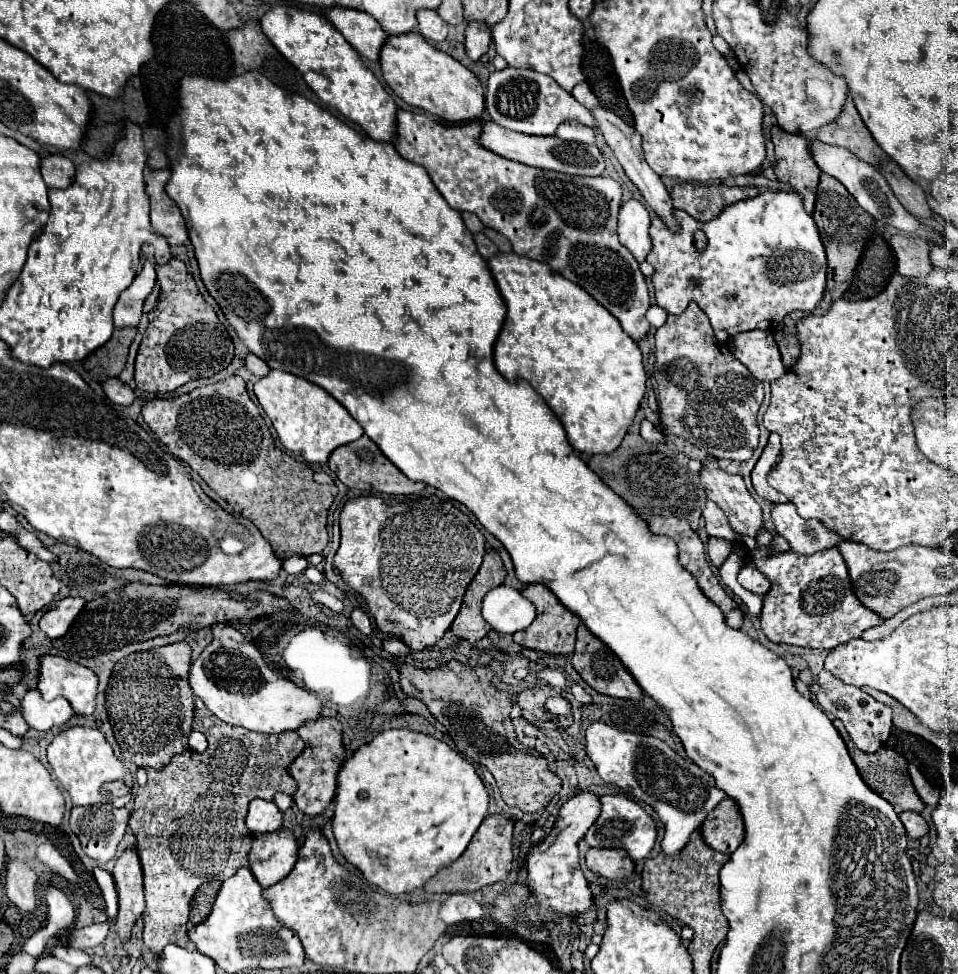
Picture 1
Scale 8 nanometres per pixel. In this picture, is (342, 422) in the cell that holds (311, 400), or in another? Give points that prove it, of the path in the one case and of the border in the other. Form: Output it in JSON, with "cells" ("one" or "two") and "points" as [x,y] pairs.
{"cells":"one","points":[[334,422]]}

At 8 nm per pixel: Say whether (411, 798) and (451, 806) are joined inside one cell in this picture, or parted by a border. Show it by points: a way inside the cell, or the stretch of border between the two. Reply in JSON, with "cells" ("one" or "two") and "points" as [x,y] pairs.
{"cells":"one","points":[[431,800]]}

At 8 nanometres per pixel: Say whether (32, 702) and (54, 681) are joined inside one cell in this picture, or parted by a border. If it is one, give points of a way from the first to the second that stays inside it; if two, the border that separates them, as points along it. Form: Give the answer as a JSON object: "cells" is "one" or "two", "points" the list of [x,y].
{"cells":"two","points":[[37,688],[39,693],[42,693],[44,700],[50,701],[57,697],[66,698],[72,705],[75,715]]}

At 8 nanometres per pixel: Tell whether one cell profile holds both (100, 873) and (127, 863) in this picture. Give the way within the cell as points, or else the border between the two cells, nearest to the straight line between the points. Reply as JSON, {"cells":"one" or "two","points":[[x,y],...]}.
{"cells":"two","points":[[112,872],[112,874],[114,875],[115,885],[118,891],[119,898],[119,910],[115,921]]}

